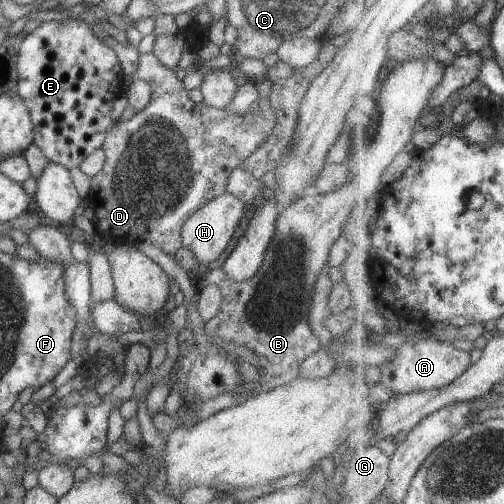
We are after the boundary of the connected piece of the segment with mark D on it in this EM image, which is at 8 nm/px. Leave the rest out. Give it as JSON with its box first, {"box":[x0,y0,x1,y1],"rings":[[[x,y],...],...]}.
{"box":[85,53,275,258],"rings":[[[138,53],[137,68],[132,76],[147,80],[147,84],[149,84],[152,91],[149,102],[140,111],[137,111],[125,122],[114,122],[112,128],[106,132],[102,144],[105,157],[103,168],[101,168],[95,176],[90,178],[90,189],[85,197],[88,206],[93,209],[93,216],[91,219],[92,226],[94,227],[93,237],[98,237],[105,243],[113,242],[115,246],[125,243],[129,244],[129,242],[140,246],[142,242],[149,241],[151,244],[160,248],[165,254],[168,254],[173,258],[175,251],[182,246],[180,237],[181,225],[187,220],[188,216],[191,216],[192,212],[199,210],[199,208],[201,208],[207,201],[226,192],[225,183],[229,173],[235,167],[239,167],[242,160],[247,158],[247,156],[249,156],[265,140],[267,133],[270,133],[270,130],[273,128],[275,115],[266,98],[257,100],[258,109],[256,111],[253,110],[251,106],[251,108],[249,108],[242,116],[231,114],[223,109],[208,107],[202,102],[194,103],[189,99],[189,96],[187,96],[187,91],[183,87],[183,83],[175,77],[174,71],[164,67],[153,53]]]}

